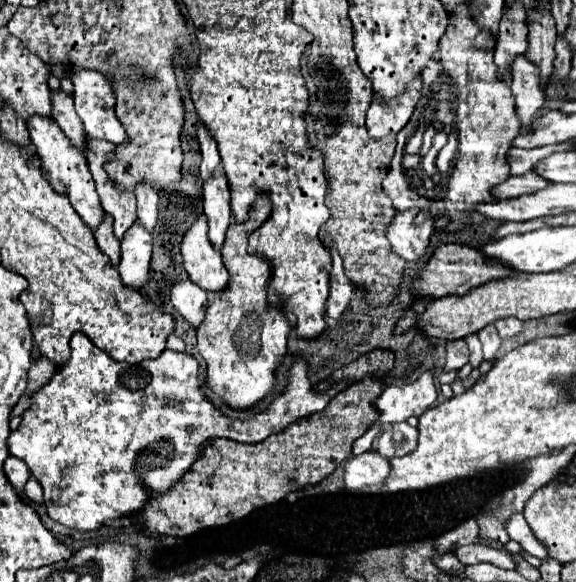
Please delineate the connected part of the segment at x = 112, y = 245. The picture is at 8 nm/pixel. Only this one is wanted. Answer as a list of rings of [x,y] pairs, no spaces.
[[[106,216],[106,220],[100,224],[100,228],[94,232],[98,248],[110,258],[110,264],[120,262],[120,240],[112,232],[112,218]]]

